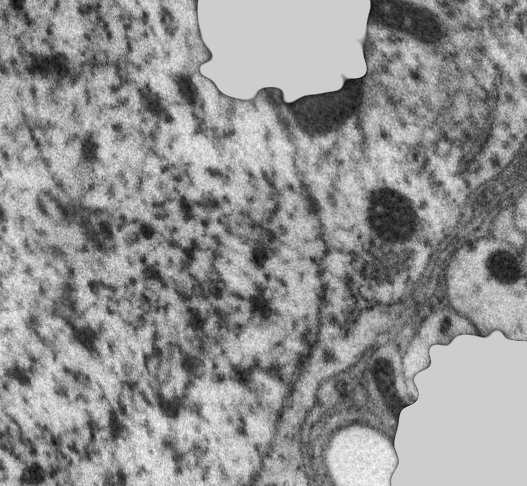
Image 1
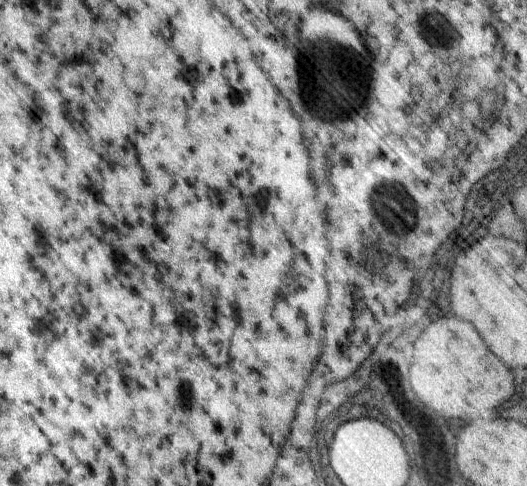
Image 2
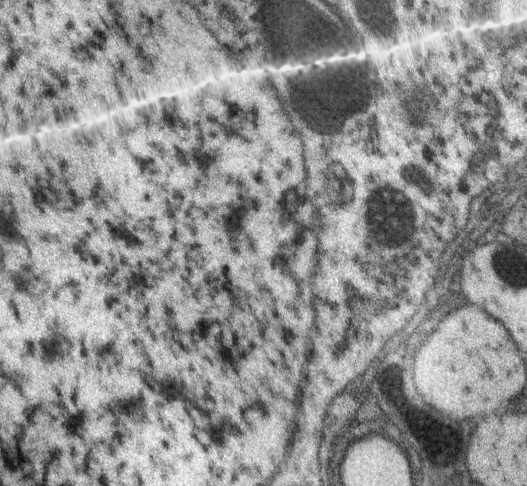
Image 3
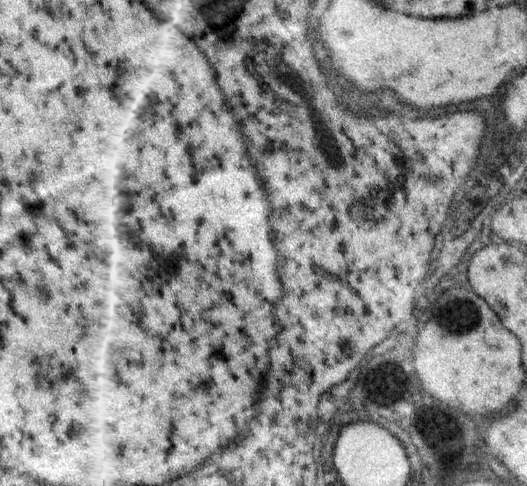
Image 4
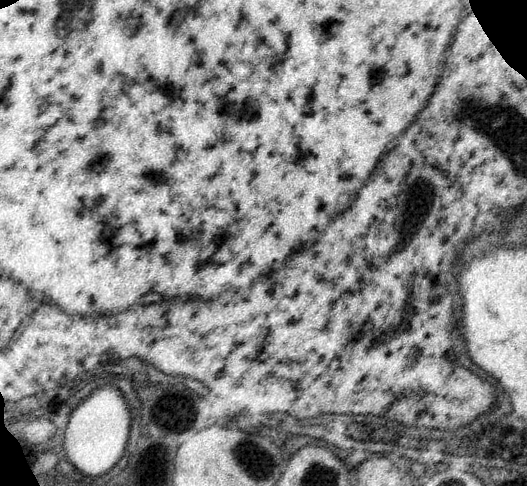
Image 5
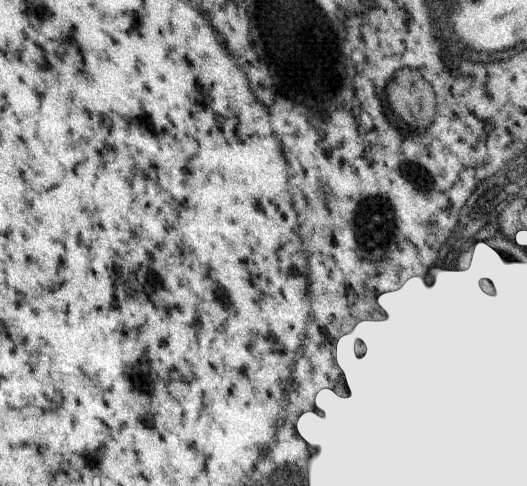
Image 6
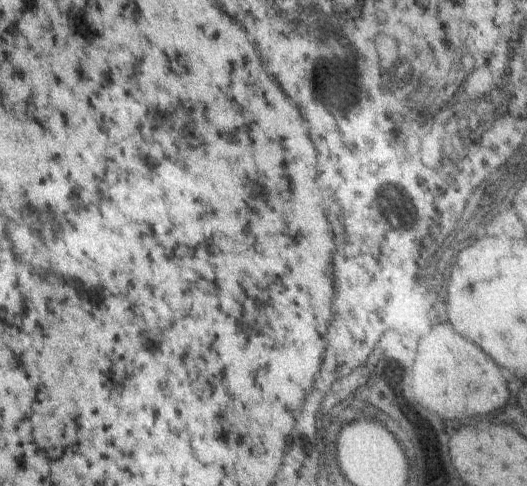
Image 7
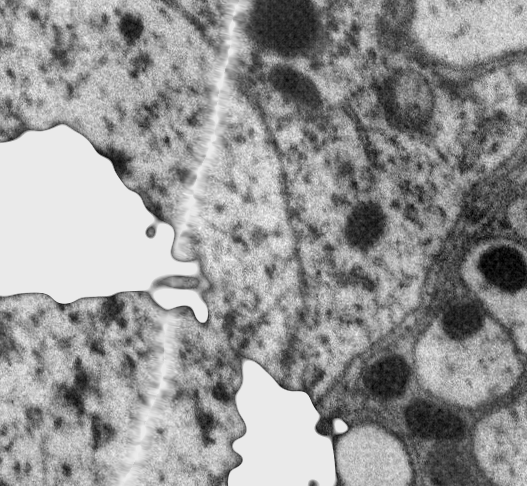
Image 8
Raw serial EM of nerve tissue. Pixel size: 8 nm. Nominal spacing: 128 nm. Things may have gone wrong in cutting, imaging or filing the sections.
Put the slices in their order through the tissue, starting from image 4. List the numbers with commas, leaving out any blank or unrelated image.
4, 5, 8, 6, 3, 1, 2, 7

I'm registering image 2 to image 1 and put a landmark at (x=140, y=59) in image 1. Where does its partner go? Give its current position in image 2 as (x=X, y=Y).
(x=139, y=56)

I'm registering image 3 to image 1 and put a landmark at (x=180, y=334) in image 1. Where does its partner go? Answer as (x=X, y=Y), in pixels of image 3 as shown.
(x=190, y=333)

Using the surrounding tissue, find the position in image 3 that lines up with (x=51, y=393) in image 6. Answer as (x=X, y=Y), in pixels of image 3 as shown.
(x=62, y=389)

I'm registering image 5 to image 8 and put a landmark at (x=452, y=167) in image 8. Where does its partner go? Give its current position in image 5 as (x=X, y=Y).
(x=401, y=390)

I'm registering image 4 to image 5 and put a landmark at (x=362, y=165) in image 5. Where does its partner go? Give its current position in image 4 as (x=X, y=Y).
(x=232, y=112)

